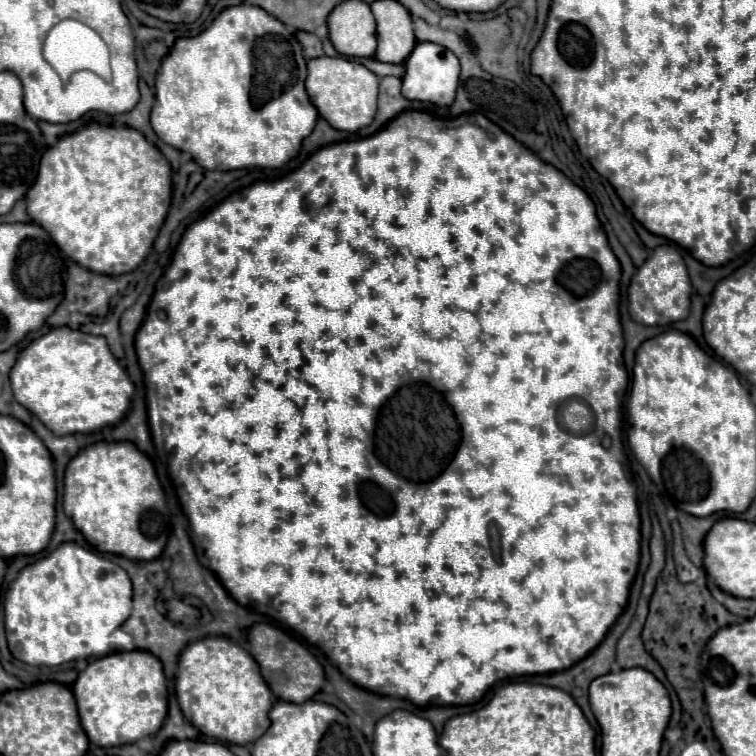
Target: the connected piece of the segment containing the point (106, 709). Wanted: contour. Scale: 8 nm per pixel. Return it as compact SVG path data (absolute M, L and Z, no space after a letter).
M148 651L110 653L94 659L72 685L82 727L98 747L118 747L154 735L168 713L162 663Z

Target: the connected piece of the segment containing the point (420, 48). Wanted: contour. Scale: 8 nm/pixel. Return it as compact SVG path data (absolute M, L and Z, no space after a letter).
M418 43L410 57L406 59L406 75L402 79L402 95L410 101L434 103L438 107L450 107L456 97L460 77L458 57L442 45L436 43Z

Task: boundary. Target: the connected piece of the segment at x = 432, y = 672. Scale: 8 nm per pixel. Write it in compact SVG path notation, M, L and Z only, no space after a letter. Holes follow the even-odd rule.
M406 111L398 115L394 121L390 121L386 127L382 127L376 135L370 135L360 141L326 145L318 149L314 155L310 155L302 167L278 181L258 181L242 189L240 193L230 195L186 229L186 233L178 243L170 267L156 283L156 293L148 307L146 321L142 323L136 335L136 353L138 353L140 367L144 371L152 440L153 443L162 444L168 451L169 474L178 491L182 509L188 518L189 537L201 566L214 571L220 583L224 585L224 589L242 607L254 609L280 623L286 623L290 629L300 633L306 641L318 645L328 657L332 657L338 663L340 672L350 681L378 695L408 699L416 705L474 705L484 697L484 693L496 681L518 677L518 675L554 673L554 671L564 671L570 665L576 665L582 657L586 657L600 645L608 629L624 611L628 603L630 583L636 575L638 559L640 559L640 517L636 505L636 487L630 483L622 465L626 453L616 437L618 435L616 431L621 431L625 425L620 395L624 395L624 391L628 389L628 371L622 357L624 335L622 335L620 313L618 313L618 283L620 283L620 263L608 245L606 233L600 227L590 197L578 185L574 185L564 173L544 163L528 147L514 141L514 137L504 133L498 125L494 125L490 119L482 117L480 113L464 113L456 119L442 121L430 113ZM570 397L580 397L590 407L596 417L594 433L570 435L556 423L556 411L560 403ZM418 487L420 487L420 513L416 509Z

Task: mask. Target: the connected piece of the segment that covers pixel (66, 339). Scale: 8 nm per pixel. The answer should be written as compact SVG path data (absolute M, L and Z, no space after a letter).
M58 327L34 339L10 371L14 399L34 413L54 435L92 433L118 423L132 399L134 385L110 353L106 339Z

